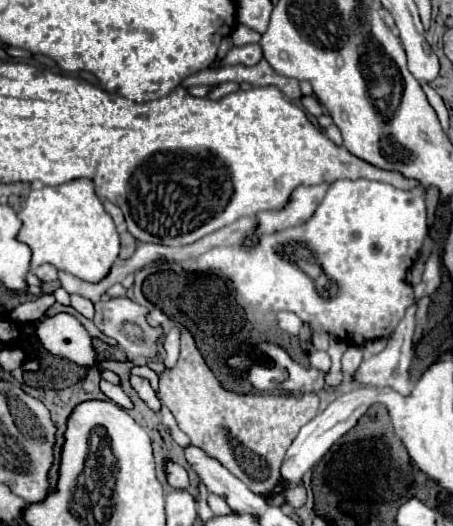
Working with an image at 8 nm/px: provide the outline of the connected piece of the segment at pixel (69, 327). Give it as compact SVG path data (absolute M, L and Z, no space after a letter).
M67 312L43 316L35 322L35 336L53 356L71 360L79 366L97 368L97 352L85 326Z

